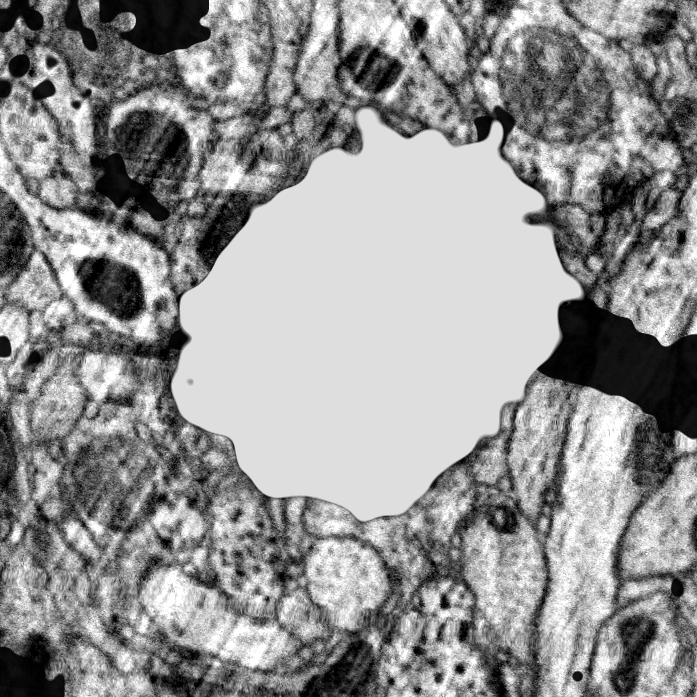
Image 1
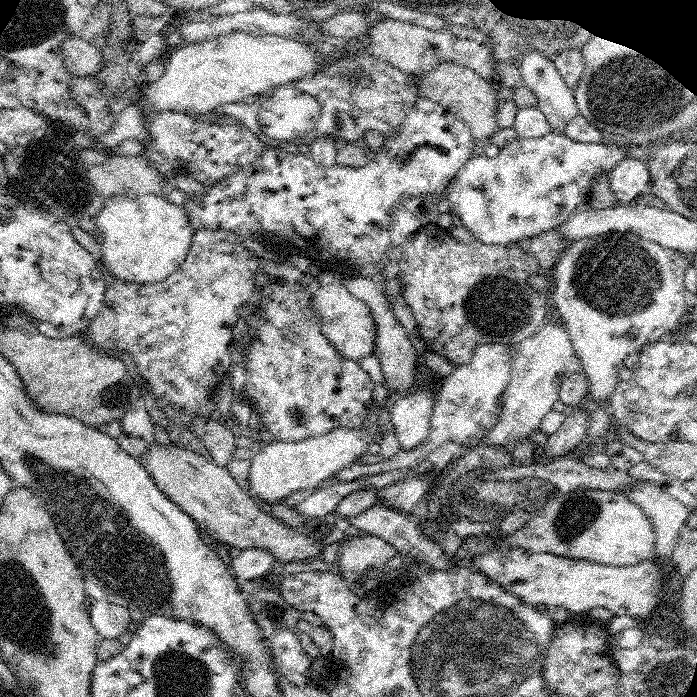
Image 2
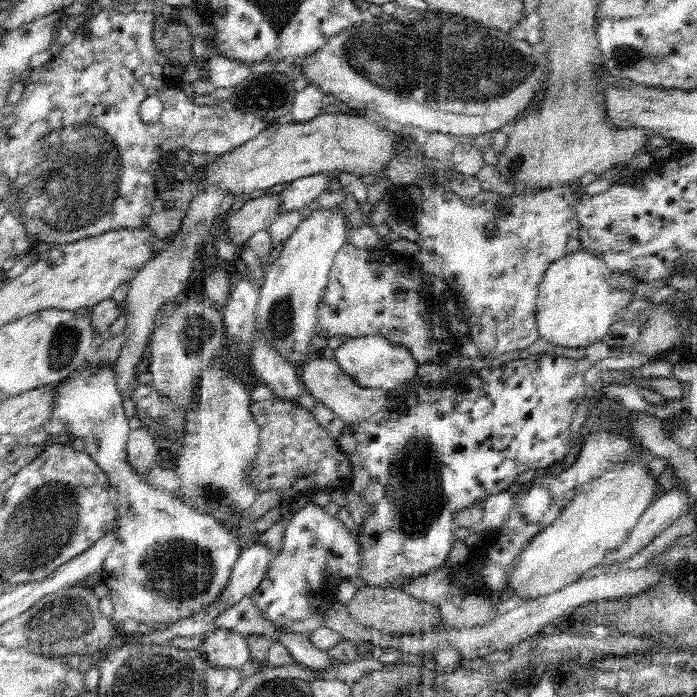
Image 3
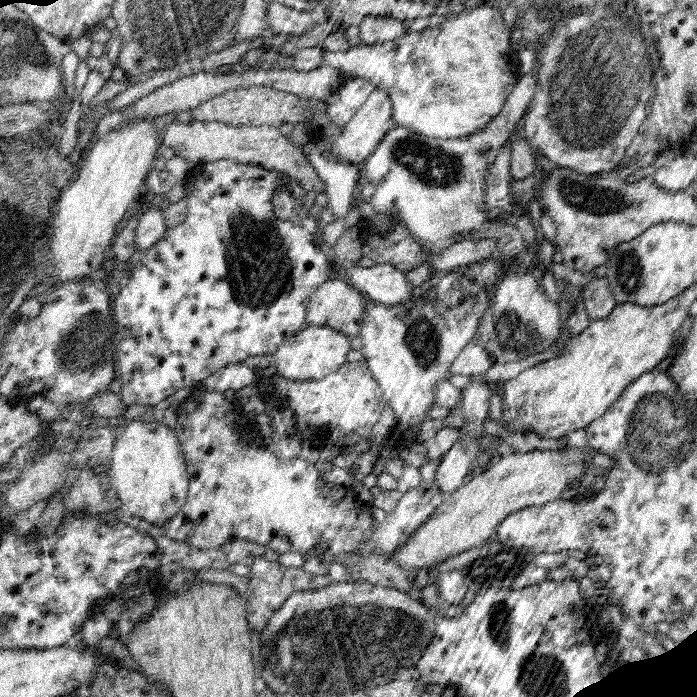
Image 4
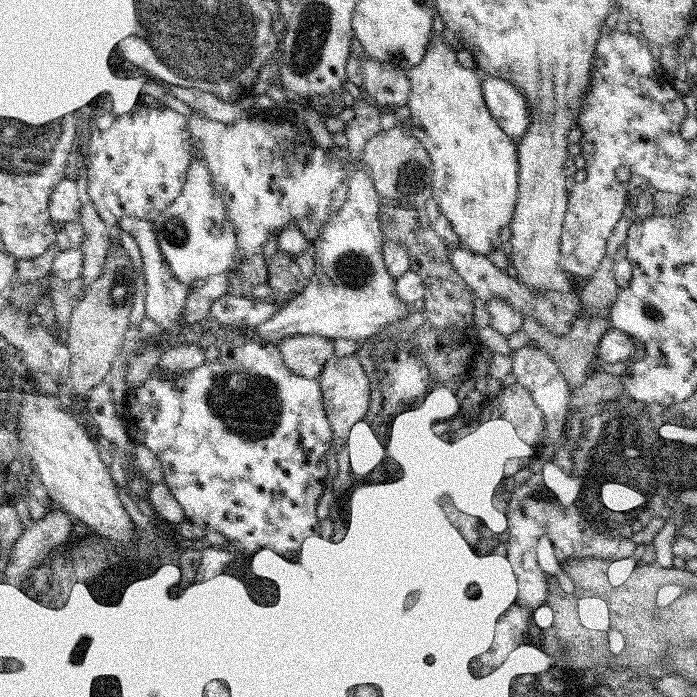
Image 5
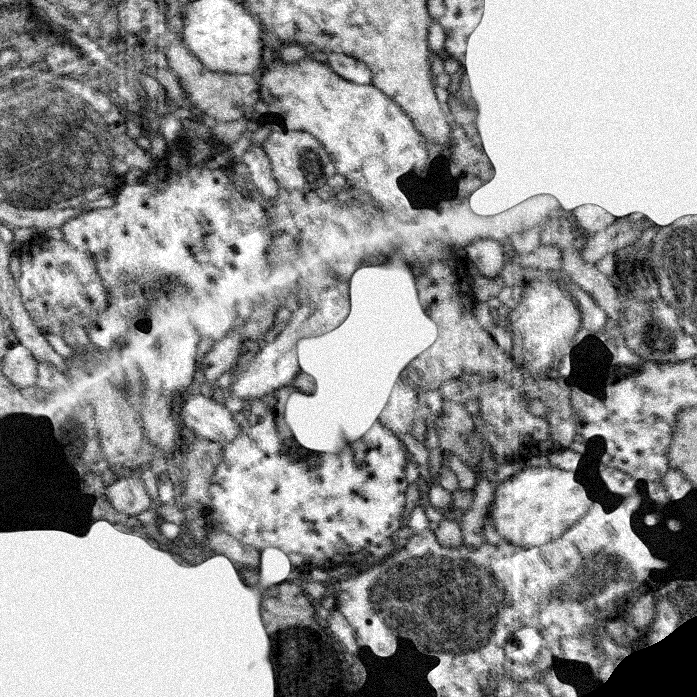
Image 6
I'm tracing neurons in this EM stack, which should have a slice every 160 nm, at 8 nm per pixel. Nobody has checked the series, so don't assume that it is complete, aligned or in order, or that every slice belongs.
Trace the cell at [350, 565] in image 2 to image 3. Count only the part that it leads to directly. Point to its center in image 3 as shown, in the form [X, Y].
[162, 281]

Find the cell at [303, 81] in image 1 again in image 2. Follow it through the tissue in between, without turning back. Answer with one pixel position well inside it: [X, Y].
[668, 517]

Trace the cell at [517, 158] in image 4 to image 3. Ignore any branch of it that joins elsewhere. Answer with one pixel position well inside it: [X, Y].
[143, 447]

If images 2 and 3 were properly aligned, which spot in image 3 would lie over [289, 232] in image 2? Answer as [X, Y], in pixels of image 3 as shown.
[465, 407]

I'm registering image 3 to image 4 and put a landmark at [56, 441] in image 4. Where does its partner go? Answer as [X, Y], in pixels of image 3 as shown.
[655, 342]

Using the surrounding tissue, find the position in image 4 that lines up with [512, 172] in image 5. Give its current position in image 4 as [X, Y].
[573, 435]

